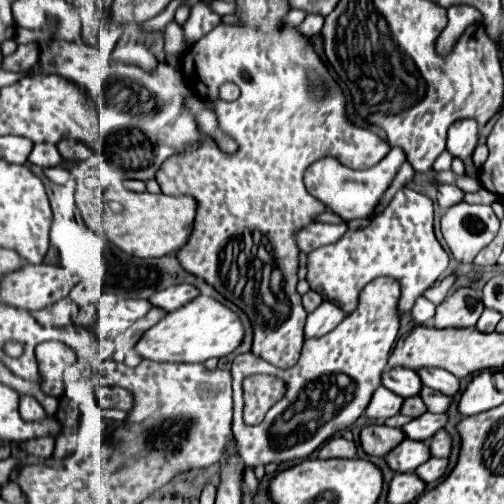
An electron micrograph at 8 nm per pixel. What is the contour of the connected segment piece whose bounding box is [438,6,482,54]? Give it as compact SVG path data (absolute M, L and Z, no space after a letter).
M450 6L448 8L448 26L446 26L446 30L442 32L442 36L438 40L438 52L440 54L450 52L452 44L458 40L458 36L464 32L464 28L474 24L474 22L480 22L480 20L482 20L482 16L476 8Z

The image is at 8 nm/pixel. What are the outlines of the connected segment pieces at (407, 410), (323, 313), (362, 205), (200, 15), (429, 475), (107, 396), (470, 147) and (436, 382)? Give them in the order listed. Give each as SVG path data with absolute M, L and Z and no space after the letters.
M410 396L404 400L402 404L402 414L404 416L410 416L410 418L416 418L416 416L422 416L426 412L426 406L422 404L422 398L418 396Z
M324 302L322 306L318 306L312 314L308 314L308 320L306 320L306 330L304 330L304 336L306 338L320 338L320 336L326 336L330 330L334 330L342 320L344 320L344 312L330 304L330 302Z
M392 148L380 164L376 164L374 168L368 168L368 170L350 170L350 168L338 164L338 160L334 160L334 158L322 158L306 170L306 176L304 176L306 190L310 194L314 194L316 200L320 200L324 206L328 206L328 210L338 214L344 222L350 222L356 218L368 218L374 214L376 206L380 204L384 192L392 184L396 172L404 160L406 160L406 154L402 152L402 148Z
M198 2L192 6L190 18L184 24L186 40L200 40L204 34L208 34L218 24L220 24L220 16L212 8L208 8L208 4Z
M430 458L426 464L418 466L414 470L414 474L420 476L422 482L430 484L430 482L436 482L446 472L446 466L448 466L448 460L444 460L444 458Z
M102 386L102 388L98 388L98 390L100 390L100 394L98 394L100 406L102 406L104 410L106 410L106 408L120 408L120 410L130 410L130 408L132 408L134 398L132 398L132 394L130 394L128 390L118 388L118 386L114 386L114 388Z
M458 120L450 126L448 130L448 152L454 158L460 158L466 164L466 172L470 172L470 176L476 176L476 166L472 162L472 152L478 144L478 124L474 120Z
M422 368L422 372L418 372L418 376L422 376L424 386L428 386L436 392L442 392L446 396L454 396L458 392L458 378L446 370Z

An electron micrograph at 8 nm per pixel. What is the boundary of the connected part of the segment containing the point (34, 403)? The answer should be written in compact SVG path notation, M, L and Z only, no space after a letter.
M22 394L20 396L20 416L24 420L42 420L46 416L44 408L40 406L40 402L34 396Z

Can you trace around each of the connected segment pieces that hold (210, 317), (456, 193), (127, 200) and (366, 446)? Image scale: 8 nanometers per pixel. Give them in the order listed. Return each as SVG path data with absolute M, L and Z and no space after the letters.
M198 296L182 308L166 314L158 324L144 332L134 350L154 362L206 362L208 358L228 356L244 338L238 316L208 296Z
M450 184L438 186L438 204L442 210L462 202L462 198L464 198L464 192L458 186L450 186Z
M116 190L104 192L104 212L102 224L106 230L108 242L116 244L126 254L138 258L158 258L164 254L178 252L194 224L196 200L190 196L166 196L166 194L150 194L150 192L132 192L132 190Z
M366 426L360 432L360 446L368 456L386 456L394 446L404 440L400 428L390 426Z

